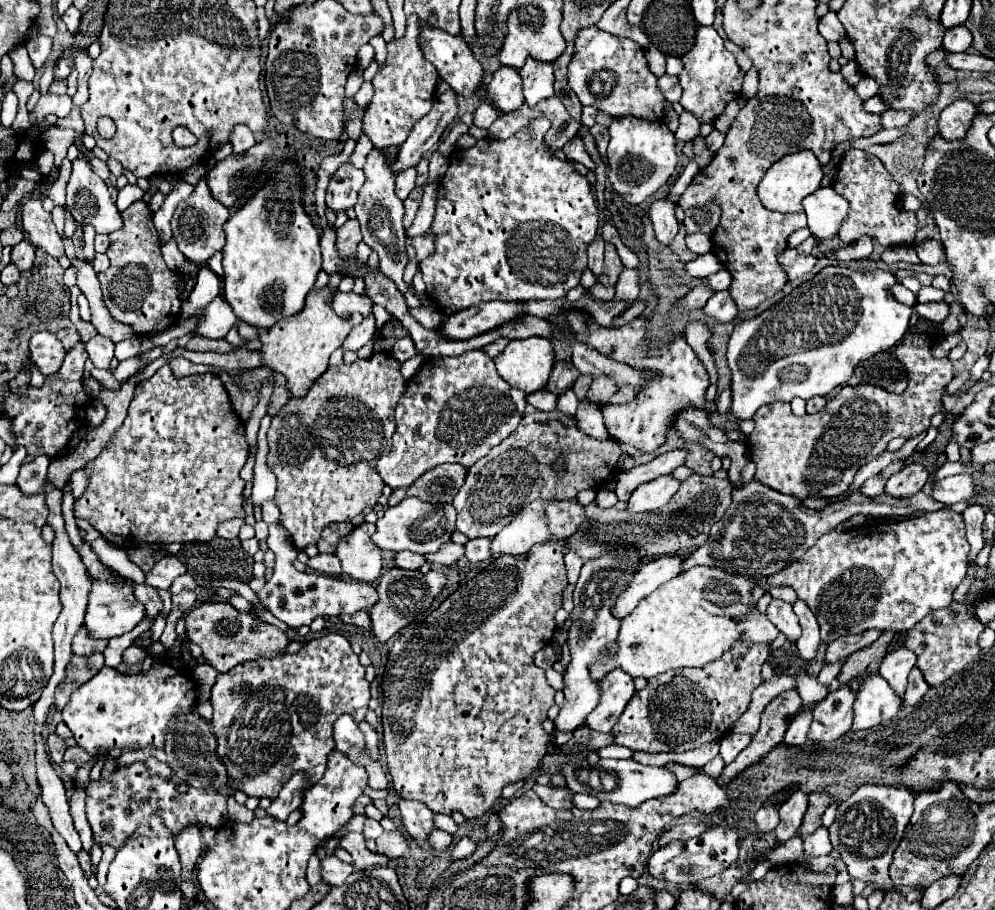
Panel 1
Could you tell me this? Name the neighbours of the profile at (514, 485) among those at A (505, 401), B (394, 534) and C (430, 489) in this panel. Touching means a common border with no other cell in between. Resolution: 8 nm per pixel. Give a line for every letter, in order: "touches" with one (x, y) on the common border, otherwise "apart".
A: touches (497, 445)
B: touches (456, 515)
C: touches (461, 486)

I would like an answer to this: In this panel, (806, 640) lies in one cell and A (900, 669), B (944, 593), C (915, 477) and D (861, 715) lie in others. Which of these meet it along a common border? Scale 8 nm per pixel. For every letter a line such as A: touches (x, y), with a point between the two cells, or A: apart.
A: apart
B: touches (814, 615)
C: apart
D: apart

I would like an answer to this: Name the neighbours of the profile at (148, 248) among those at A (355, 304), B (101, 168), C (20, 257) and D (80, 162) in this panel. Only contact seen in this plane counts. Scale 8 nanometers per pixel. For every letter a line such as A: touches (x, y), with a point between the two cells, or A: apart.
A: apart
B: apart
C: apart
D: touches (120, 226)

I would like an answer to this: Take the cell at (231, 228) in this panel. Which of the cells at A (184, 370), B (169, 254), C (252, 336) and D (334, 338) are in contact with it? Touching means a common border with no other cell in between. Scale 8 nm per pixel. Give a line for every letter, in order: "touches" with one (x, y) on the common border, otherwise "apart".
A: apart
B: apart
C: touches (249, 324)
D: touches (289, 317)

